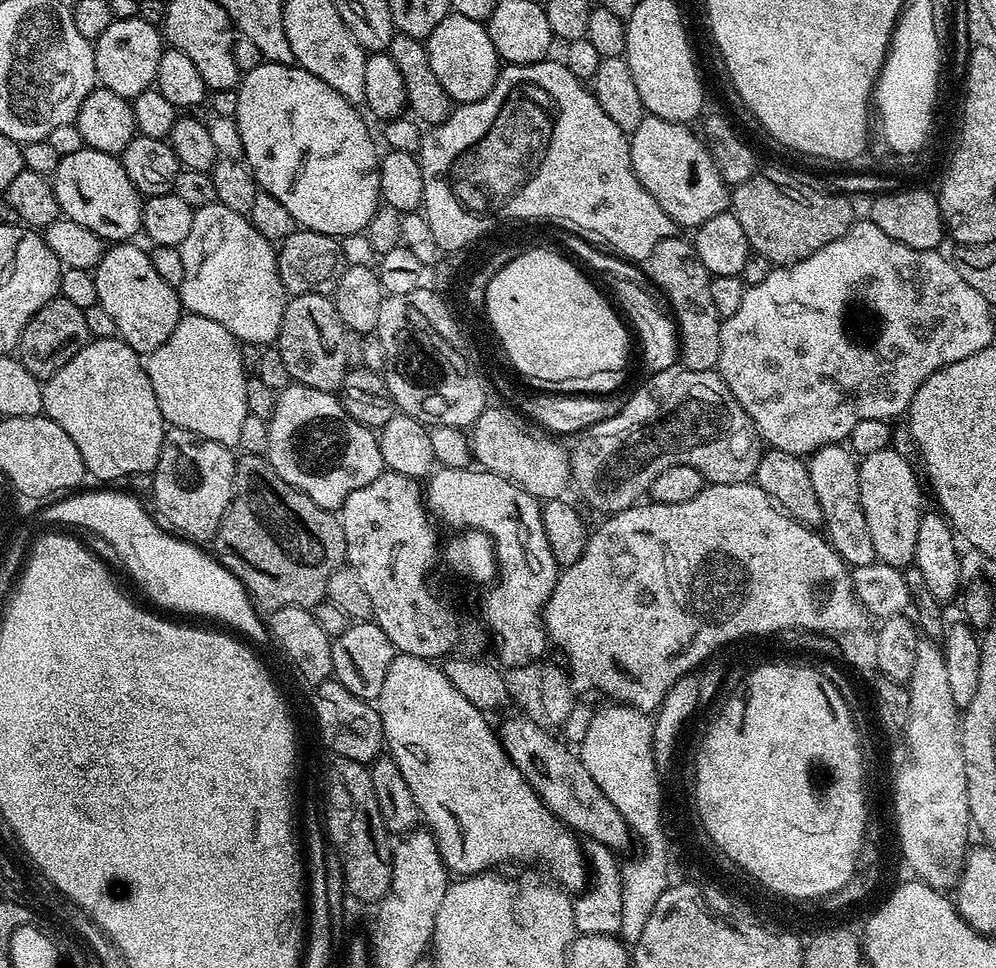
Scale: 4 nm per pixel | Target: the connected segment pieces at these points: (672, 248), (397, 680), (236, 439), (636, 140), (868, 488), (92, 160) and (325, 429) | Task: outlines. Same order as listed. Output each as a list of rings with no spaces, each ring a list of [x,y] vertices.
[[[677,234],[662,238],[654,250],[642,262],[642,268],[656,283],[655,291],[668,299],[667,307],[674,317],[678,333],[678,360],[690,370],[713,371],[720,363],[720,326],[718,310],[714,310],[714,301],[710,298],[710,282],[706,266],[697,258],[691,239]]]
[[[393,655],[390,670],[386,670],[386,682],[382,682],[382,690],[378,697],[378,711],[384,727],[384,743],[387,755],[392,756],[394,762],[398,762],[398,770],[402,770],[402,778],[406,778],[406,786],[410,786],[411,792],[414,793],[414,802],[420,811],[420,819],[426,825],[427,831],[431,832],[432,837],[435,838],[438,854],[442,858],[442,862],[448,867],[449,873],[460,878],[477,876],[480,872],[499,869],[504,866],[500,864],[506,863],[507,860],[517,860],[518,863],[524,864],[520,866],[539,866],[559,887],[569,894],[584,892],[590,880],[589,864],[585,859],[584,849],[577,833],[573,832],[571,828],[567,828],[543,804],[538,793],[532,789],[530,782],[526,782],[526,778],[520,773],[518,766],[514,766],[514,762],[501,746],[497,729],[493,725],[492,728],[488,725],[489,717],[481,712],[478,706],[466,702],[466,697],[458,694],[458,690],[454,690],[454,686],[450,686],[450,678],[446,678],[443,667],[437,666],[431,660],[423,660],[417,656]]]
[[[181,315],[174,334],[158,350],[147,353],[144,369],[148,371],[158,410],[173,428],[190,430],[210,442],[235,449],[242,438],[242,422],[246,422],[246,382],[249,373],[240,353],[236,337],[218,326],[214,318]]]
[[[645,115],[644,121],[638,130],[630,133],[630,162],[634,166],[634,174],[638,182],[666,210],[666,214],[678,226],[684,224],[688,230],[695,230],[706,218],[714,218],[714,214],[722,214],[730,208],[730,188],[720,176],[714,158],[708,153],[708,148],[699,135],[692,133],[693,129],[687,124],[666,122],[657,116]]]
[[[891,446],[859,461],[861,506],[873,538],[876,560],[905,569],[916,559],[918,526],[922,515],[917,469]]]
[[[79,148],[74,154],[66,154],[58,162],[58,170],[51,176],[52,189],[58,198],[61,213],[67,219],[78,222],[78,226],[86,226],[86,230],[94,230],[105,242],[128,242],[135,232],[141,231],[142,210],[144,209],[140,191],[126,178],[126,170],[117,157],[93,148]]]
[[[293,382],[288,387],[279,389],[272,417],[267,421],[270,446],[266,459],[274,466],[274,470],[278,470],[281,478],[290,482],[290,486],[302,490],[302,494],[310,497],[319,508],[339,510],[346,498],[354,494],[354,490],[370,486],[370,482],[374,482],[374,478],[385,471],[377,433],[362,422],[350,418],[350,414],[346,414],[340,404],[339,395]]]

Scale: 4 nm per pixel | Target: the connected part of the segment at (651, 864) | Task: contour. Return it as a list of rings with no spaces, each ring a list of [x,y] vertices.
[[[612,702],[593,715],[585,740],[578,745],[580,761],[590,770],[590,778],[598,782],[598,790],[618,806],[622,818],[632,827],[633,837],[644,843],[644,849],[636,858],[627,859],[629,865],[624,874],[624,916],[619,928],[619,939],[628,946],[636,944],[642,934],[644,920],[656,902],[664,886],[664,852],[657,812],[657,788],[652,765],[653,717],[639,712],[629,704]]]

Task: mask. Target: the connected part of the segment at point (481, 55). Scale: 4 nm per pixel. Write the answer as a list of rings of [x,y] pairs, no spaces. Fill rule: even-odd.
[[[449,11],[426,41],[430,66],[442,82],[442,90],[457,105],[478,102],[494,90],[494,82],[500,77],[502,61],[494,50],[494,42],[490,42],[487,27],[474,18],[466,18],[462,14]]]

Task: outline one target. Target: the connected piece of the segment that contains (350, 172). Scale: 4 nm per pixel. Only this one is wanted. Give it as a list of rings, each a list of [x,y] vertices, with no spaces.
[[[265,62],[254,66],[254,70],[243,73],[235,94],[238,106],[234,119],[238,134],[242,134],[244,160],[257,185],[278,198],[301,228],[337,238],[364,232],[382,203],[380,161],[372,132],[356,113],[359,112],[357,105],[342,98],[338,90],[326,86],[322,78],[314,78],[314,74],[292,64]]]

